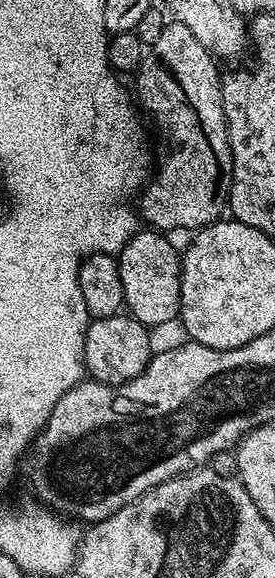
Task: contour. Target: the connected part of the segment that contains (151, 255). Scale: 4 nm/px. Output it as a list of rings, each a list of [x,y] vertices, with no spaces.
[[[140,230],[117,253],[126,311],[134,320],[151,330],[155,330],[158,324],[167,324],[171,319],[174,321],[178,317],[181,302],[181,252],[166,239],[170,240],[162,231]]]

